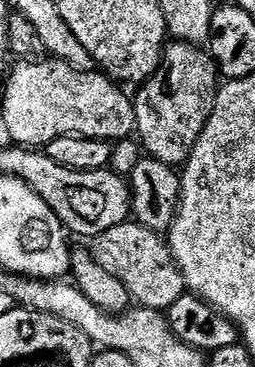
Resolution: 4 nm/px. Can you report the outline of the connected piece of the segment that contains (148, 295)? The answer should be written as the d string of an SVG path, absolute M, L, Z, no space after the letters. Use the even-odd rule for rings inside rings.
M130 219L119 223L117 237L117 278L127 287L130 298L138 306L147 309L172 310L175 299L186 296L187 284L178 258L169 250L162 234L142 225L140 220ZM138 301L138 302L137 302Z

